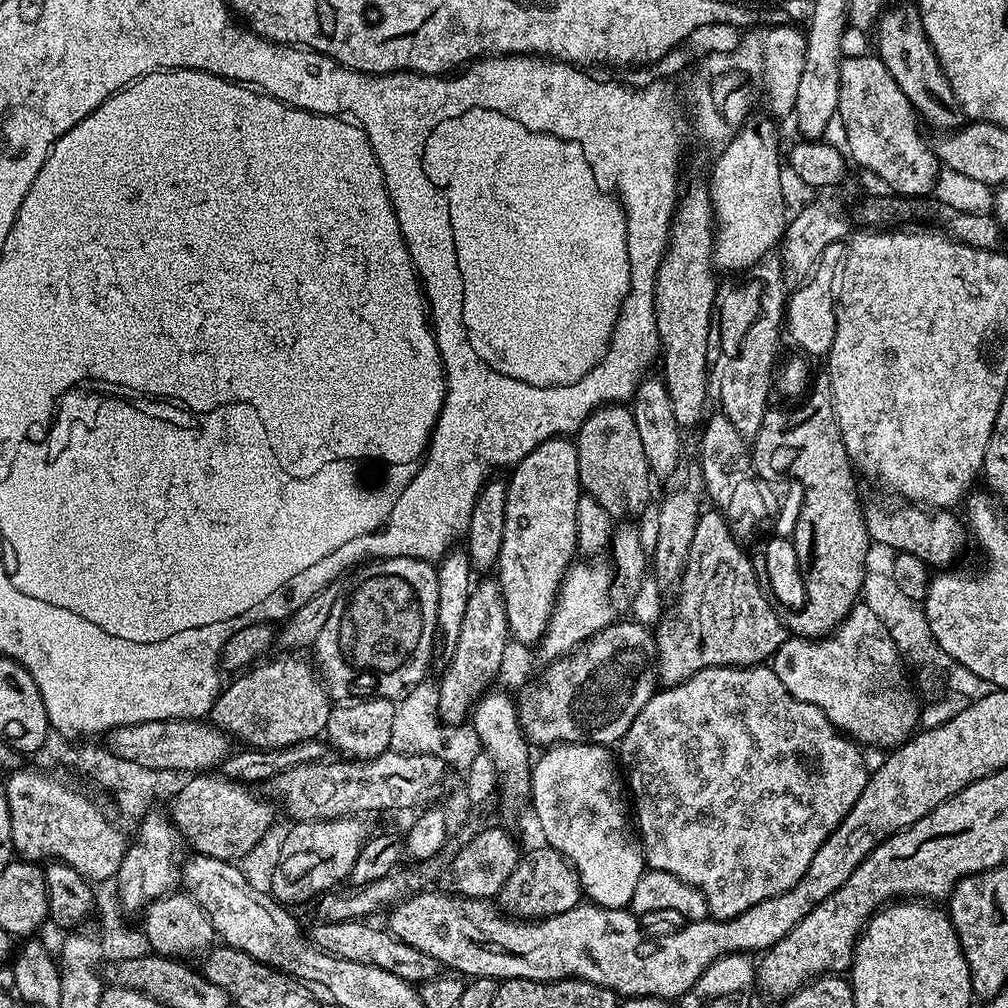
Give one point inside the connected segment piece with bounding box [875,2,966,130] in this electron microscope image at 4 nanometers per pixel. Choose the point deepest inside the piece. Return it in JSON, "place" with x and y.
{"place":[902,44]}

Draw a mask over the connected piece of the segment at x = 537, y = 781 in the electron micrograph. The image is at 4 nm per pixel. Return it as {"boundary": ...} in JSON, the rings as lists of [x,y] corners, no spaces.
{"boundary":[[[562,744],[549,747],[540,757],[535,757],[532,765],[532,795],[530,797],[530,808],[536,811],[536,820],[540,823],[540,828],[544,831],[547,847],[558,850],[566,859],[568,863],[575,868],[578,878],[580,879],[580,887],[583,895],[587,897],[591,903],[596,904],[600,908],[625,908],[631,905],[634,898],[634,890],[638,887],[638,878],[642,878],[642,874],[646,870],[646,861],[644,859],[643,851],[638,847],[638,836],[634,831],[633,825],[630,823],[630,808],[620,801],[620,788],[622,792],[622,780],[616,772],[612,769],[612,760],[614,764],[614,756],[611,751],[606,750],[603,744]]]}

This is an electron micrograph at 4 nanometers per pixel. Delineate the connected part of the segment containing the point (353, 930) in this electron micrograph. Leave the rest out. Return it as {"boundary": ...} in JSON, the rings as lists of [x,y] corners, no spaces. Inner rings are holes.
{"boundary":[[[364,920],[316,922],[316,925],[312,928],[312,932],[310,928],[310,939],[316,947],[323,948],[324,951],[329,952],[331,956],[337,956],[343,960],[362,962],[363,964],[369,964],[370,966],[378,966],[382,970],[386,970],[390,974],[394,974],[398,978],[408,981],[408,983],[413,986],[419,986],[422,981],[441,975],[442,965],[439,961],[432,958],[430,954],[424,954],[422,950],[418,950],[414,946],[393,936],[391,932],[385,930],[383,927],[380,928],[375,928],[375,926],[372,925],[372,922],[365,922]]]}

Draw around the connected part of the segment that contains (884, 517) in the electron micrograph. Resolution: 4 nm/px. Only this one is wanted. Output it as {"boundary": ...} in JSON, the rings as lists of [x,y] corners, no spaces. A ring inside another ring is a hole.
{"boundary":[[[880,504],[867,505],[864,508],[864,522],[869,537],[878,543],[886,543],[896,553],[912,554],[936,570],[944,570],[955,565],[952,563],[963,554],[964,547],[970,544],[970,533],[961,517],[959,520],[958,517],[952,516],[956,514],[948,510],[931,512],[920,506],[904,507],[908,508],[883,508]]]}

